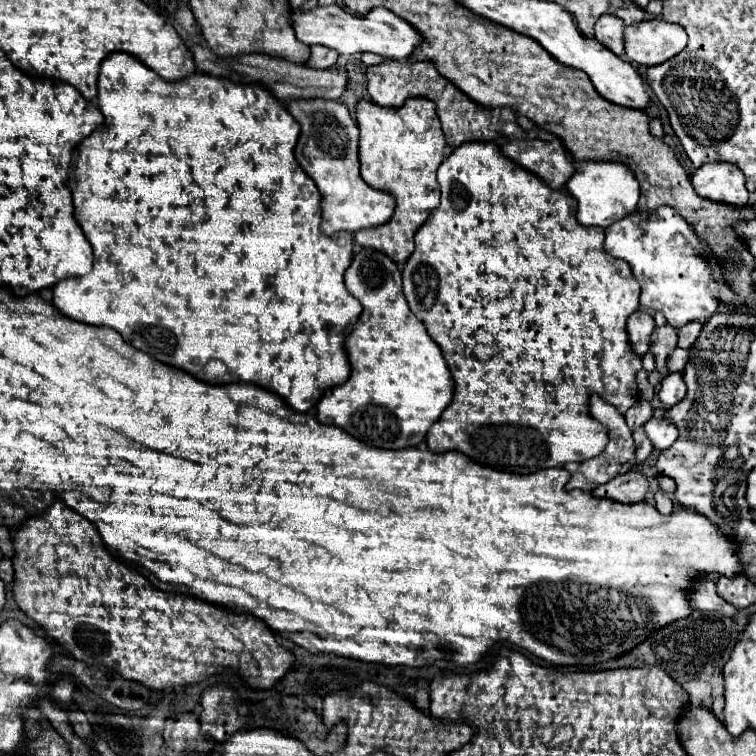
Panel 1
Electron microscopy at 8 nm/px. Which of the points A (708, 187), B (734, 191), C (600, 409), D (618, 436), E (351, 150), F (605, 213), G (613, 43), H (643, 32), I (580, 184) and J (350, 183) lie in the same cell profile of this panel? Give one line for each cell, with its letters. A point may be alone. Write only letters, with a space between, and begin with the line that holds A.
A B
C D
E J
F I
G
H

